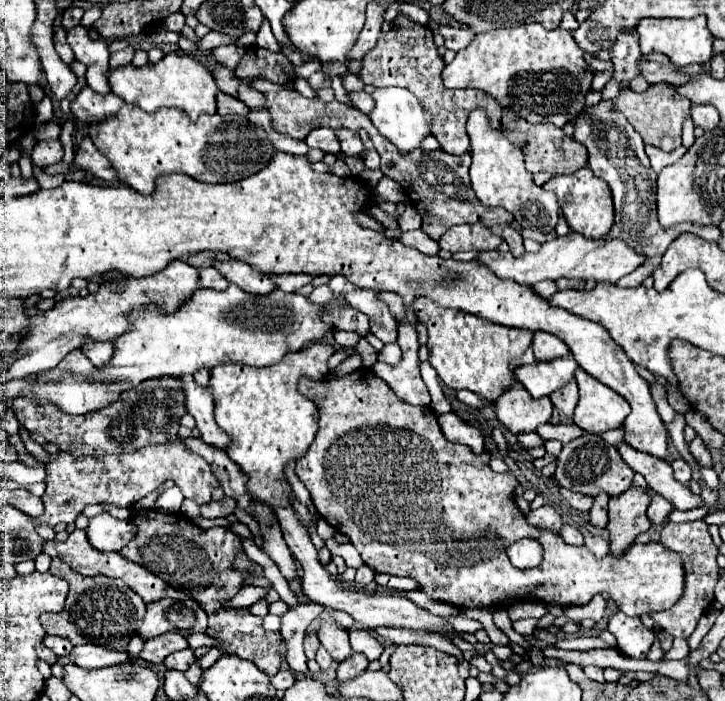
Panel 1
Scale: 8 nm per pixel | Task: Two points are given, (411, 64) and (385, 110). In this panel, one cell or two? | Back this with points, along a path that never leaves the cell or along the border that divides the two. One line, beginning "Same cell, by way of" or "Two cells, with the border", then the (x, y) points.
Two cells, with the border (376, 88), (389, 86), (403, 87), (412, 91), (413, 94), (416, 94), (420, 98), (422, 105), (427, 110), (431, 111), (433, 117), (432, 134)

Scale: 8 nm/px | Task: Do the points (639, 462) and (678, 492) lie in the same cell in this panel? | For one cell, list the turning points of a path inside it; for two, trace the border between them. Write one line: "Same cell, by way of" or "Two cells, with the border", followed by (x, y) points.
Same cell, by way of (658, 474)

